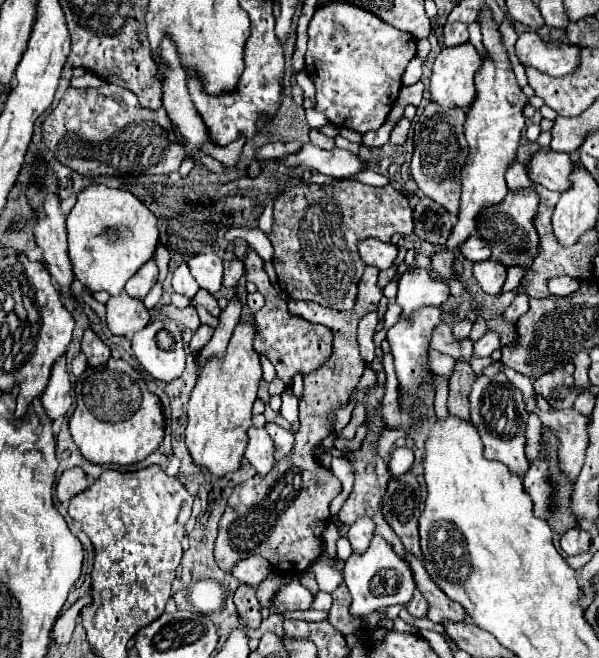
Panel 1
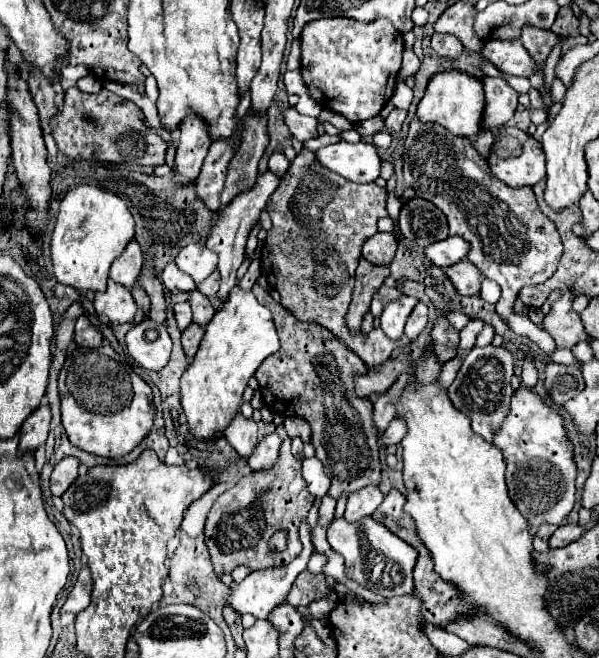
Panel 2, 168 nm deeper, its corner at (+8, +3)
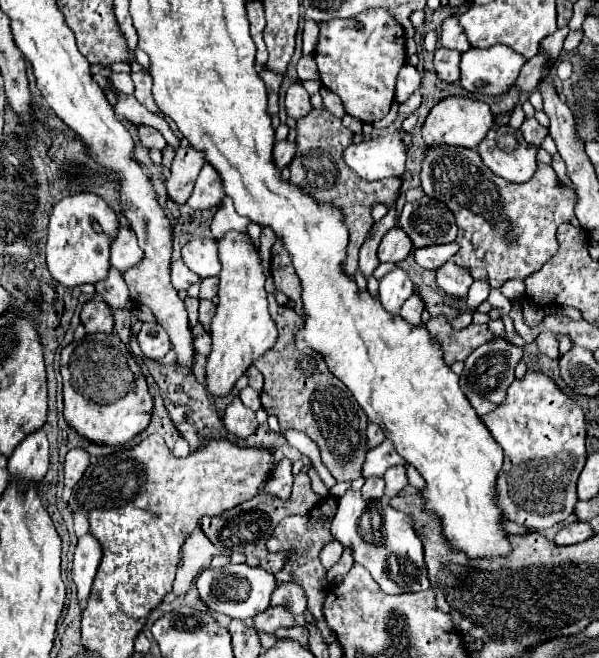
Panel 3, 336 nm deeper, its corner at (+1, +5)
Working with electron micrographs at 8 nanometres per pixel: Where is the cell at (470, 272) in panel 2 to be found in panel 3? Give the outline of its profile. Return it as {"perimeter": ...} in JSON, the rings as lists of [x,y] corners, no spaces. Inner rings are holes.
{"perimeter":[[[448,261],[446,265],[442,265],[436,271],[436,285],[446,293],[446,295],[454,295],[454,297],[466,297],[470,285],[472,285],[472,277],[468,273],[468,269],[456,265],[454,261]]]}

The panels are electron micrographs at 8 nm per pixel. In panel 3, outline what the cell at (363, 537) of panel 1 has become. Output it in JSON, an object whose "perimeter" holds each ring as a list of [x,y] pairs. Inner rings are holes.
{"perimeter":[[[368,477],[364,487],[362,487],[362,495],[366,499],[378,499],[384,495],[384,479],[378,477]]]}

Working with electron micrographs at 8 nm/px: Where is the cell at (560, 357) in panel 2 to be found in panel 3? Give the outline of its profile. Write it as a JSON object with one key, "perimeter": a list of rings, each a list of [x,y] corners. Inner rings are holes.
{"perimeter":[[[540,333],[536,339],[536,345],[540,349],[540,353],[556,359],[558,357],[558,339],[552,333]]]}

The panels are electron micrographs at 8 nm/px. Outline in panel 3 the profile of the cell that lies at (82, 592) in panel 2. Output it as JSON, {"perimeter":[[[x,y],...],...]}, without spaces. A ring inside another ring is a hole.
{"perimeter":[[[86,533],[86,535],[78,537],[78,545],[76,545],[74,559],[72,559],[72,579],[78,587],[80,601],[88,599],[100,559],[102,559],[102,547],[94,535]]]}

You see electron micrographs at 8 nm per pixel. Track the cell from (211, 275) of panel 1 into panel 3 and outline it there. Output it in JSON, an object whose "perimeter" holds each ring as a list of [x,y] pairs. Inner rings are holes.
{"perimeter":[[[192,239],[182,247],[182,261],[202,279],[220,273],[218,247],[214,239]]]}

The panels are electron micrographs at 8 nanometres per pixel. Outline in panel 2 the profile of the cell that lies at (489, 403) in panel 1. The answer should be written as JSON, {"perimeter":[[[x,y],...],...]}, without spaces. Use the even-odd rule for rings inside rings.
{"perimeter":[[[493,345],[487,347],[473,347],[471,353],[465,357],[461,371],[457,373],[453,385],[447,389],[447,395],[455,409],[463,411],[467,417],[471,417],[471,429],[493,443],[495,431],[503,425],[503,419],[507,419],[509,403],[511,403],[511,377],[513,377],[513,355]]]}

